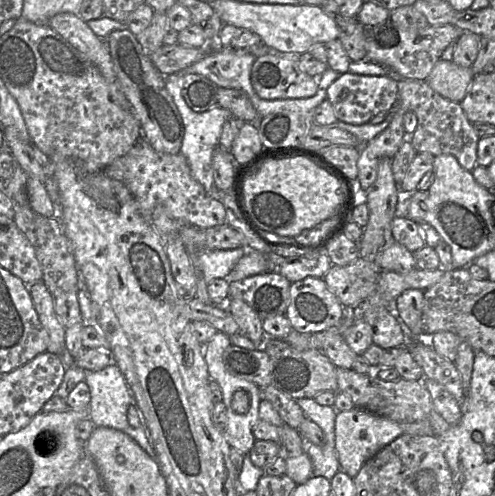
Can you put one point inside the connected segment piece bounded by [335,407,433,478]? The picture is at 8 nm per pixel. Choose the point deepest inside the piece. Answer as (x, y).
(359, 435)

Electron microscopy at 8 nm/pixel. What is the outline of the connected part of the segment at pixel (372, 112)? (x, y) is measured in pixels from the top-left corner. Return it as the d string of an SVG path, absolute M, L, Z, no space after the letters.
M350 72L341 74L327 89L327 100L339 121L354 125L369 123L381 112L389 112L396 103L398 81L389 75L369 76Z

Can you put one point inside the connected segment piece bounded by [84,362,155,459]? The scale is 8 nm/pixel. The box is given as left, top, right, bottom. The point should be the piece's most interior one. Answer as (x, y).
(110, 397)

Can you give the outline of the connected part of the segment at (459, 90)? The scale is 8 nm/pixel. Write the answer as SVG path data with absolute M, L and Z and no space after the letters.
M439 59L425 81L442 97L460 103L474 76L471 67L462 67L451 60Z

